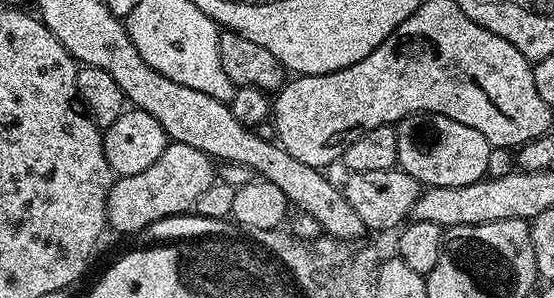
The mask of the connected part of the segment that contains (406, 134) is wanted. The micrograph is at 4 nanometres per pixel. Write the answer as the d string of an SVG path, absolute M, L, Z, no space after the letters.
M416 112L414 116L405 116L396 129L399 138L397 167L411 174L411 178L423 186L471 186L471 182L486 179L490 171L489 159L495 152L479 130L471 130L471 126L455 122L455 118L434 112Z

